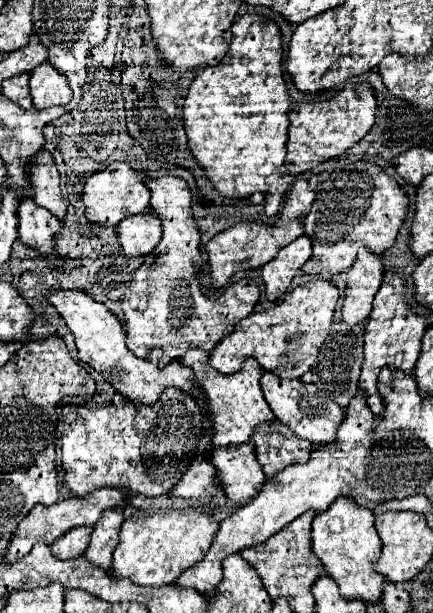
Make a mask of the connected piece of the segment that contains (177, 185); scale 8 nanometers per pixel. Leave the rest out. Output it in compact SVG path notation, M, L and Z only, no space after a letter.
M162 176L146 180L152 192L150 210L162 220L162 240L136 270L132 284L124 292L122 310L126 318L126 346L136 356L148 358L152 348L160 348L164 358L176 360L190 348L214 350L224 336L234 332L234 326L252 314L260 292L250 278L240 278L218 296L204 296L196 276L194 260L200 258L200 232L190 208L190 188L186 180Z

